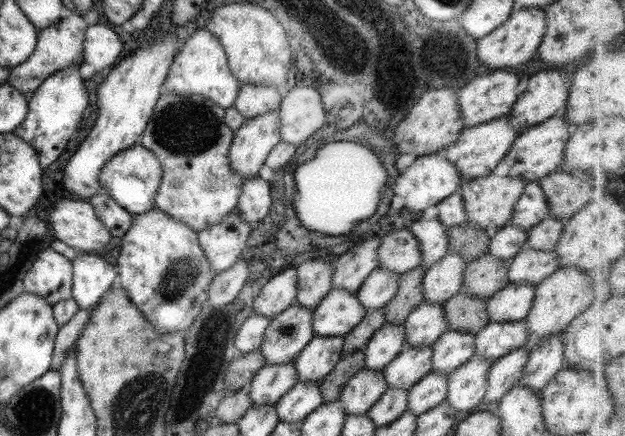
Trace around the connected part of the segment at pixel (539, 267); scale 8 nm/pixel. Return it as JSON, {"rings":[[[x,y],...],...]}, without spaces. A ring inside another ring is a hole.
{"rings":[[[520,250],[507,268],[509,283],[529,283],[535,286],[541,279],[548,278],[559,269],[555,251]]]}

